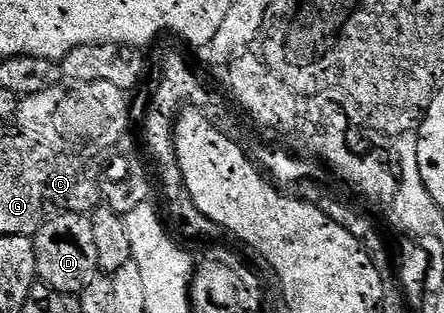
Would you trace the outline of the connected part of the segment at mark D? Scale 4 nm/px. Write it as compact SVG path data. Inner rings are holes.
M61 212L49 218L46 225L36 231L34 241L39 277L51 289L79 296L98 276L101 265L98 244L94 244L94 228L91 217Z

